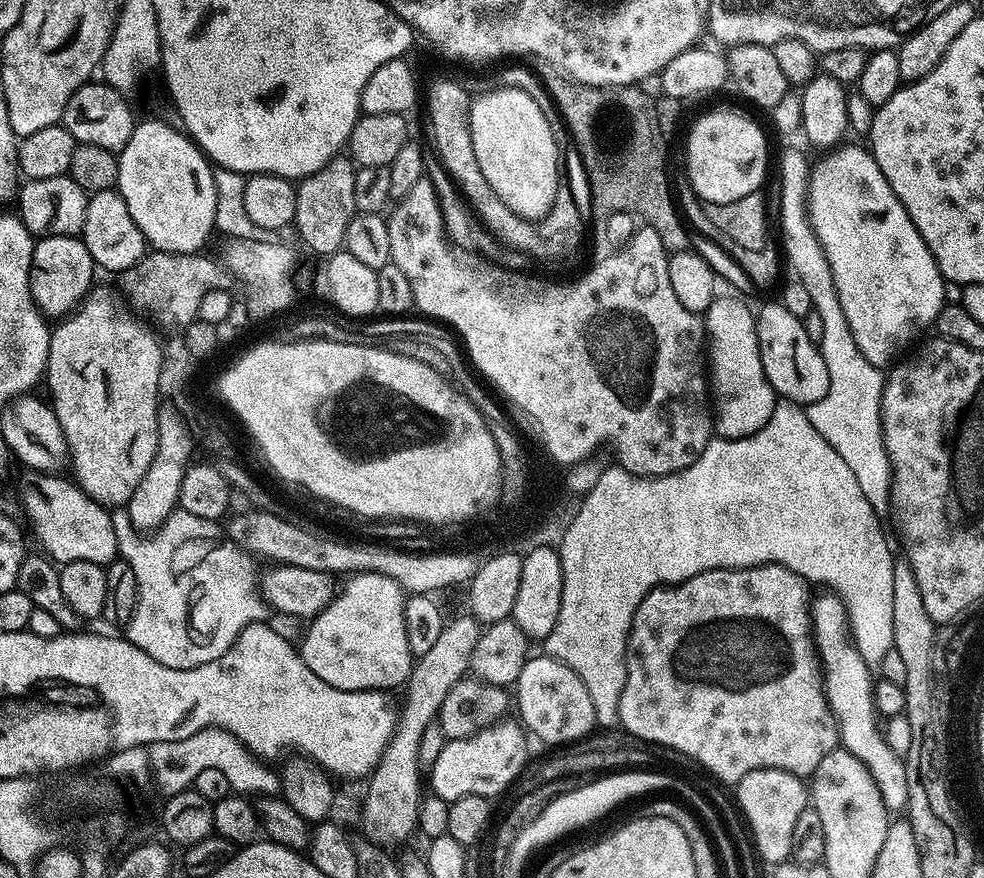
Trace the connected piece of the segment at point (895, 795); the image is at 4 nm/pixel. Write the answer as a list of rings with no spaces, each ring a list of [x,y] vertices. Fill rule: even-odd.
[[[823,594],[811,603],[813,635],[824,673],[825,695],[836,715],[836,727],[840,730],[843,751],[854,754],[870,770],[889,806],[907,805],[907,766],[905,761],[884,741],[883,731],[878,727],[876,707],[872,701],[874,676],[862,662],[848,627],[848,611],[835,594]]]

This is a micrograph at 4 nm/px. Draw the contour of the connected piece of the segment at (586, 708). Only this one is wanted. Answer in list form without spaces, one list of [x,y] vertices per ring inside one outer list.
[[[547,654],[533,655],[522,666],[514,685],[514,708],[520,711],[519,719],[523,727],[527,729],[533,737],[537,736],[540,740],[545,740],[548,744],[568,744],[571,740],[580,740],[591,728],[597,727],[596,715],[594,714],[594,702],[590,702],[590,693],[586,686],[582,686],[582,678],[570,670],[561,660],[556,660]]]

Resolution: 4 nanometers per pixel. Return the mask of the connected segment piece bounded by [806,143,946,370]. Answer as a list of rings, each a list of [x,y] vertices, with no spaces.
[[[845,143],[843,146],[837,146],[831,149],[827,154],[821,155],[824,157],[822,157],[817,164],[815,161],[815,163],[811,165],[808,178],[808,194],[806,197],[808,221],[812,224],[814,234],[822,246],[826,258],[830,262],[830,270],[834,278],[838,302],[842,306],[842,314],[846,314],[846,326],[850,326],[850,334],[854,334],[854,342],[858,342],[858,350],[862,350],[866,362],[870,362],[874,367],[884,370],[897,359],[895,356],[898,355],[923,328],[931,329],[933,325],[935,325],[937,314],[944,309],[945,306],[944,285],[946,281],[940,272],[940,267],[936,264],[935,258],[930,254],[926,242],[922,242],[922,234],[918,234],[918,230],[914,226],[910,214],[906,214],[906,206],[902,206],[902,202],[898,202],[898,194],[894,194],[890,182],[886,182],[886,174],[882,174],[882,170],[878,166],[876,159],[872,157],[871,151],[869,151],[867,147],[855,148],[854,145],[847,144],[848,143]]]

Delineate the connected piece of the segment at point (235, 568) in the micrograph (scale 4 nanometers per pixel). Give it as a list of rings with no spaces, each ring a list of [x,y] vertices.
[[[183,510],[171,512],[169,516],[162,523],[160,527],[155,529],[151,534],[144,534],[137,532],[132,527],[129,520],[123,519],[118,528],[118,552],[123,560],[128,563],[130,570],[134,570],[134,578],[138,582],[138,602],[136,609],[132,615],[132,620],[126,626],[126,638],[134,646],[138,646],[138,650],[142,650],[146,654],[150,654],[150,658],[154,658],[154,662],[162,662],[162,666],[170,666],[171,668],[193,668],[198,666],[205,660],[217,660],[222,658],[222,654],[226,654],[226,650],[230,650],[230,646],[238,638],[238,634],[248,624],[254,624],[265,619],[264,616],[270,612],[269,605],[266,603],[263,595],[261,585],[258,583],[258,574],[256,578],[256,564],[257,561],[253,559],[248,552],[233,544],[228,539],[225,529],[217,526],[213,521],[203,520],[194,514]]]

